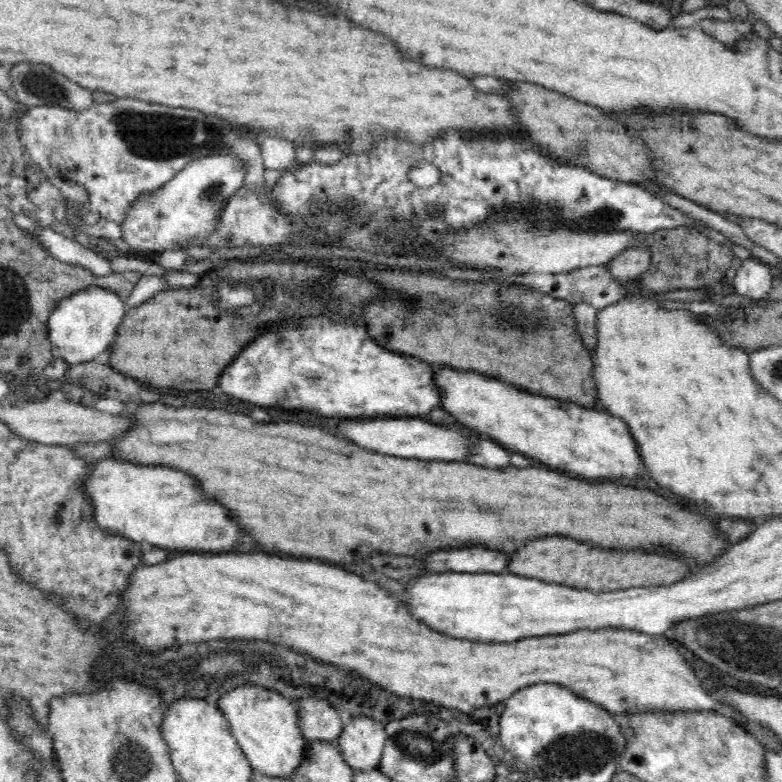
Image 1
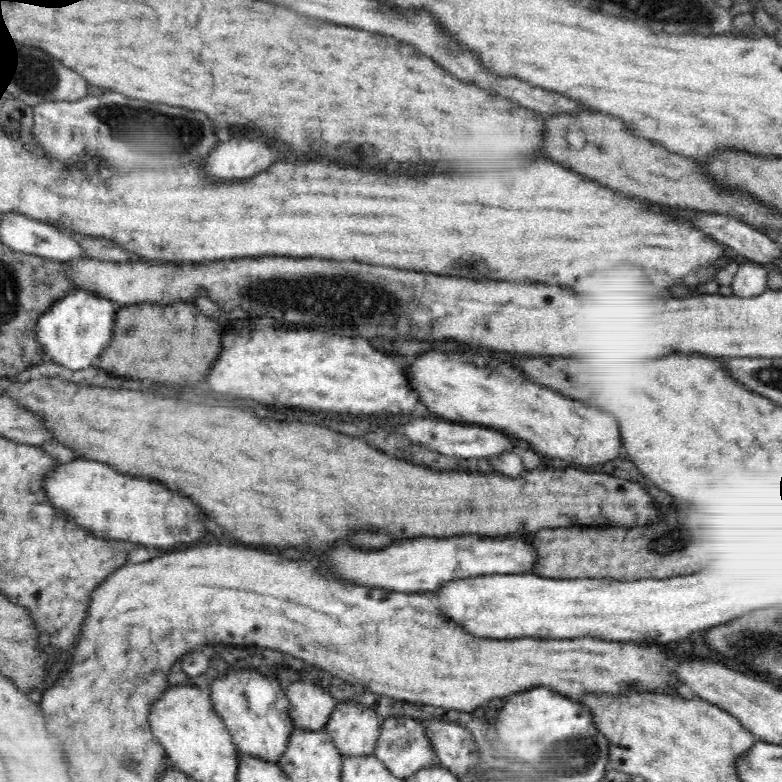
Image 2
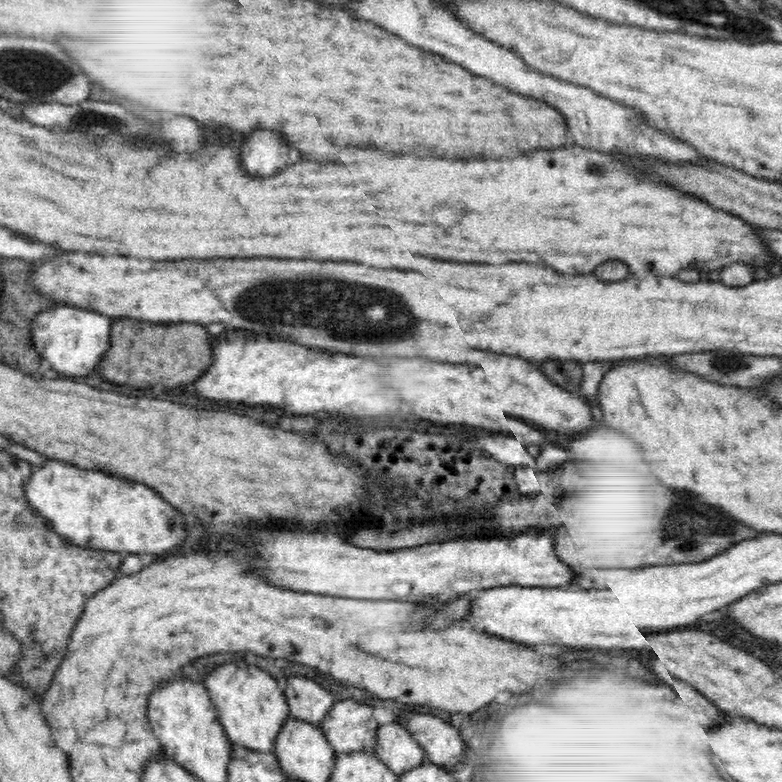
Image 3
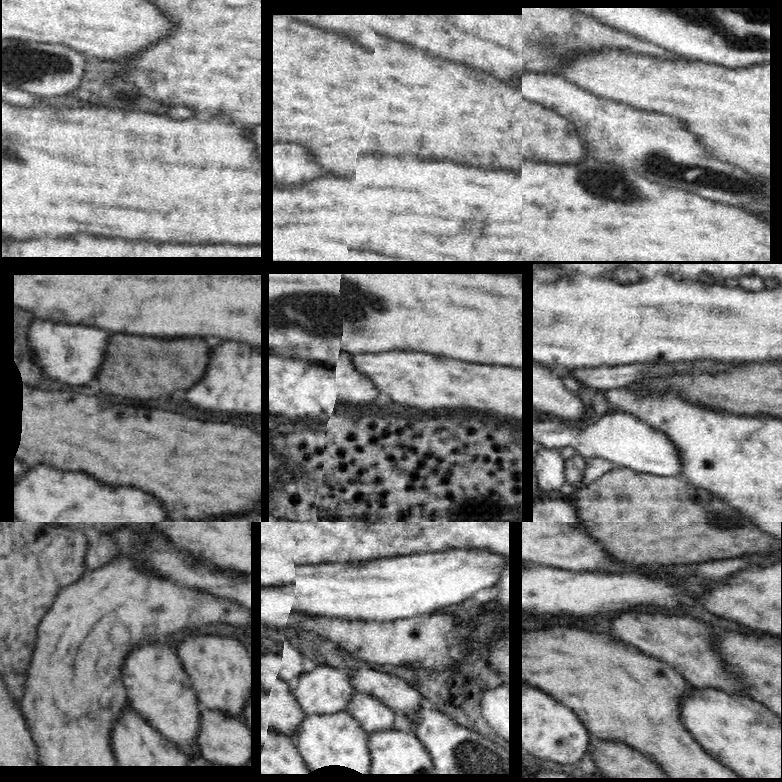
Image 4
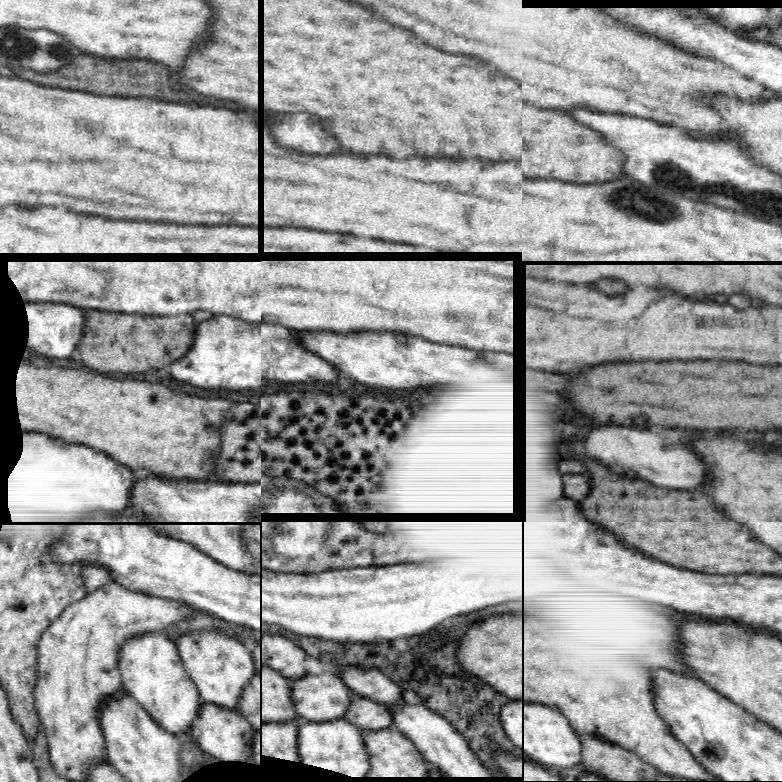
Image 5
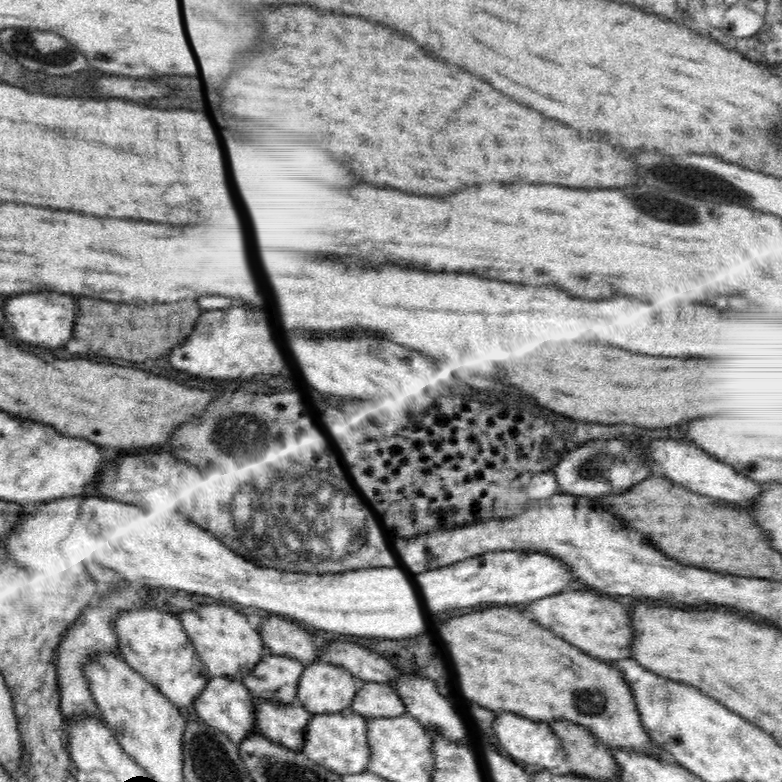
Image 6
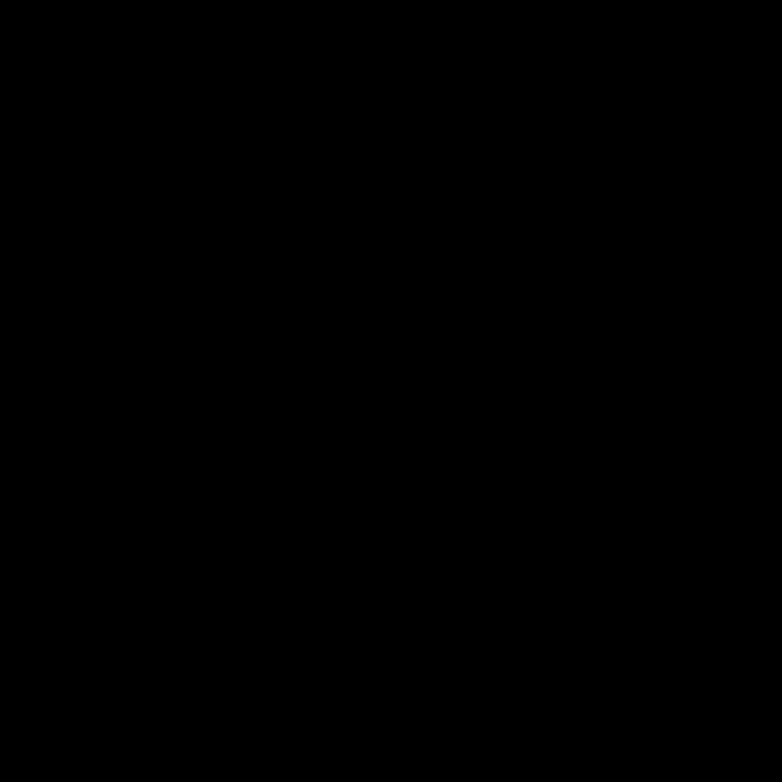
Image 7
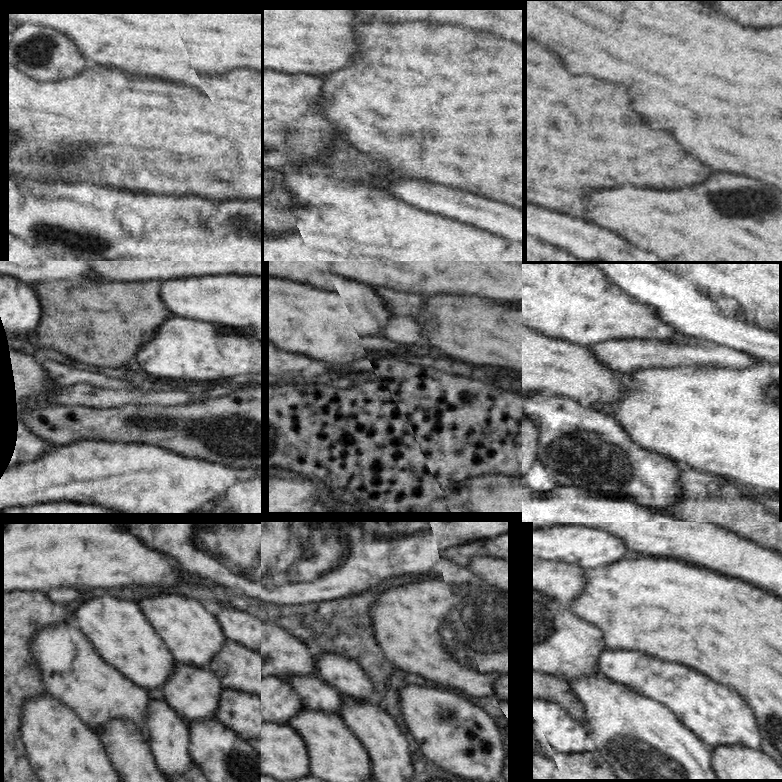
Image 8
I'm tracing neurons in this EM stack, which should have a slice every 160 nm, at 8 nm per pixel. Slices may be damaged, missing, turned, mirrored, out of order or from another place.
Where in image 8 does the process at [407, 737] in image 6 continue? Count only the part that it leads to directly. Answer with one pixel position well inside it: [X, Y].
[336, 755]

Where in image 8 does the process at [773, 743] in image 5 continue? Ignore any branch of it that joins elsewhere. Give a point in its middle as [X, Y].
[717, 714]

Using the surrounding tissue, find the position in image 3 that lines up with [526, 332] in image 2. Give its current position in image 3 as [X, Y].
[520, 322]

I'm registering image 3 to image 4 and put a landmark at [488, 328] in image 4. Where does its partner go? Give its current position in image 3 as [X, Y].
[473, 314]

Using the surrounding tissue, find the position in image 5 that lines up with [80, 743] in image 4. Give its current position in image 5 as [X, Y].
[90, 753]

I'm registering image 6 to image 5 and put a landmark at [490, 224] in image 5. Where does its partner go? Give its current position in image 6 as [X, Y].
[468, 241]

